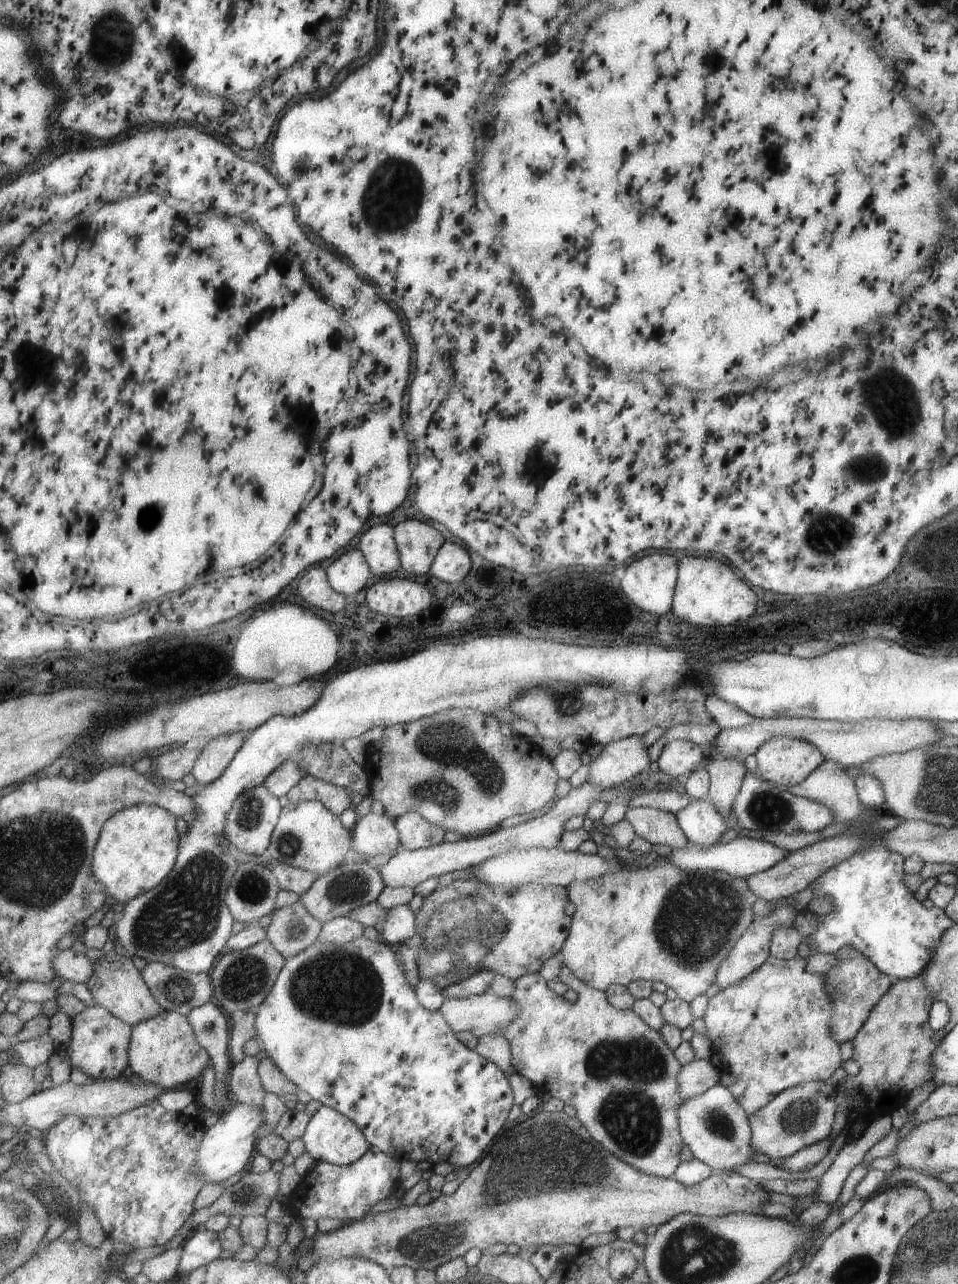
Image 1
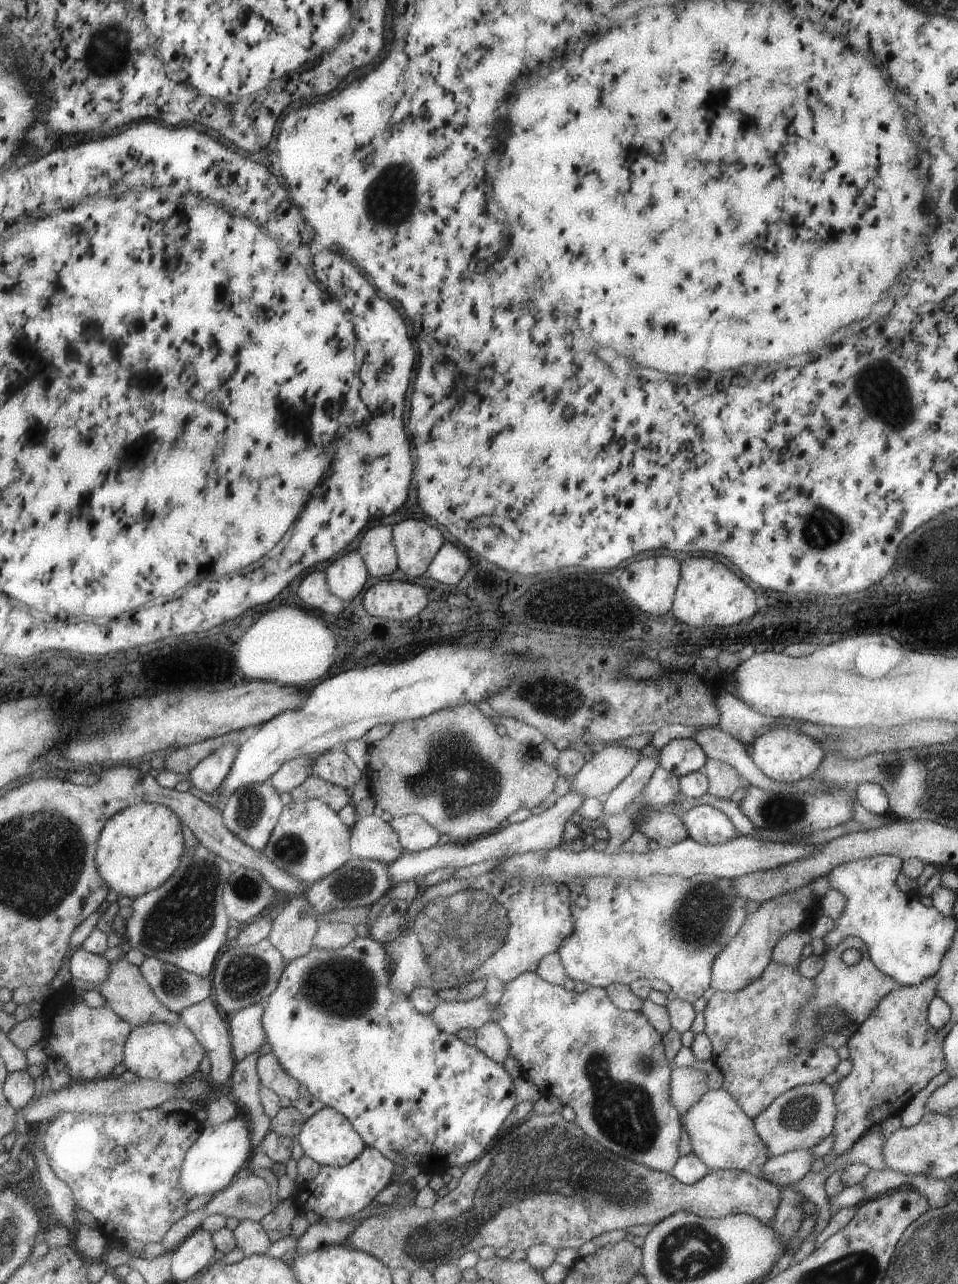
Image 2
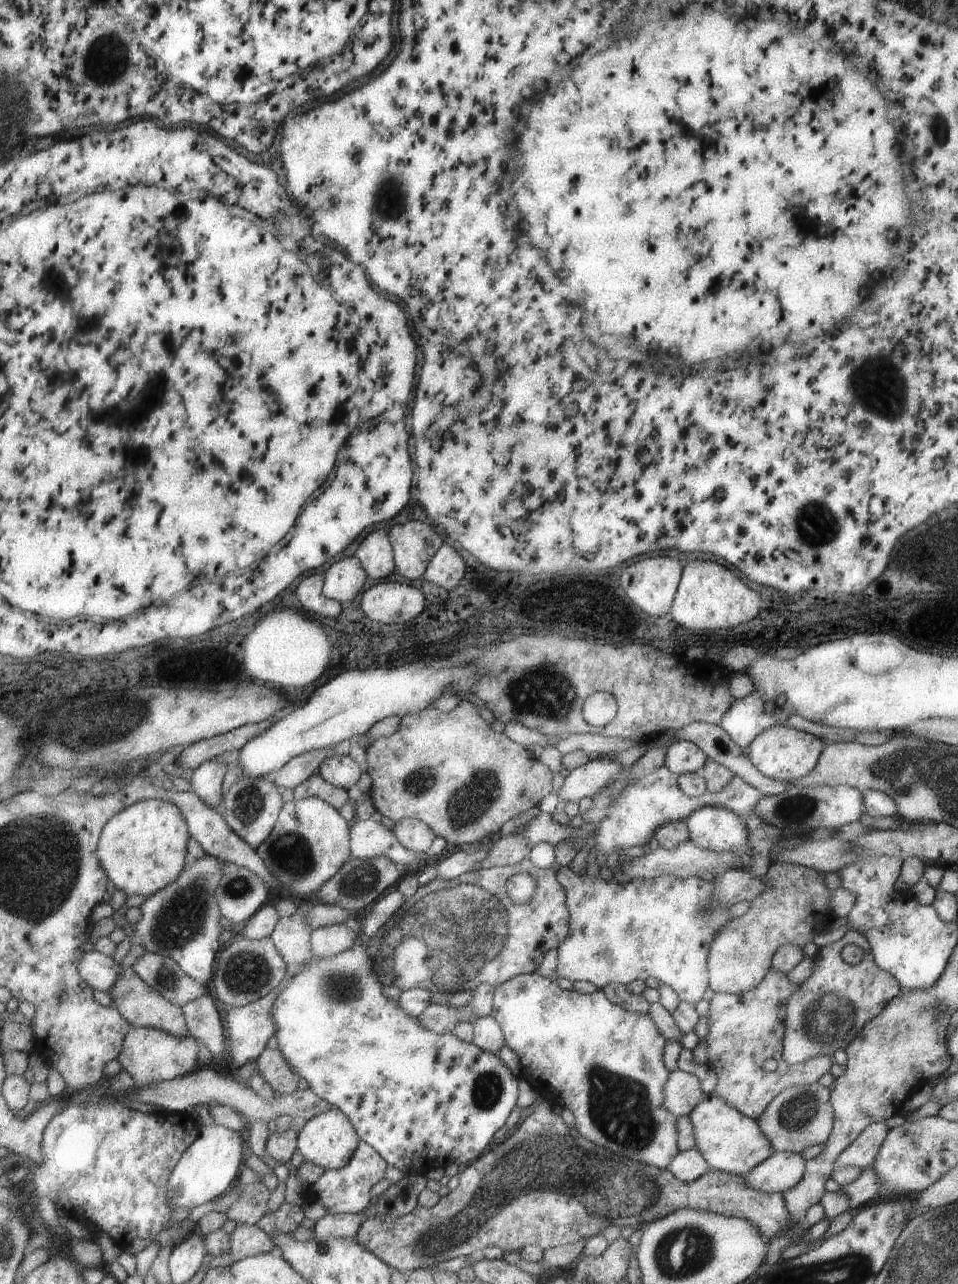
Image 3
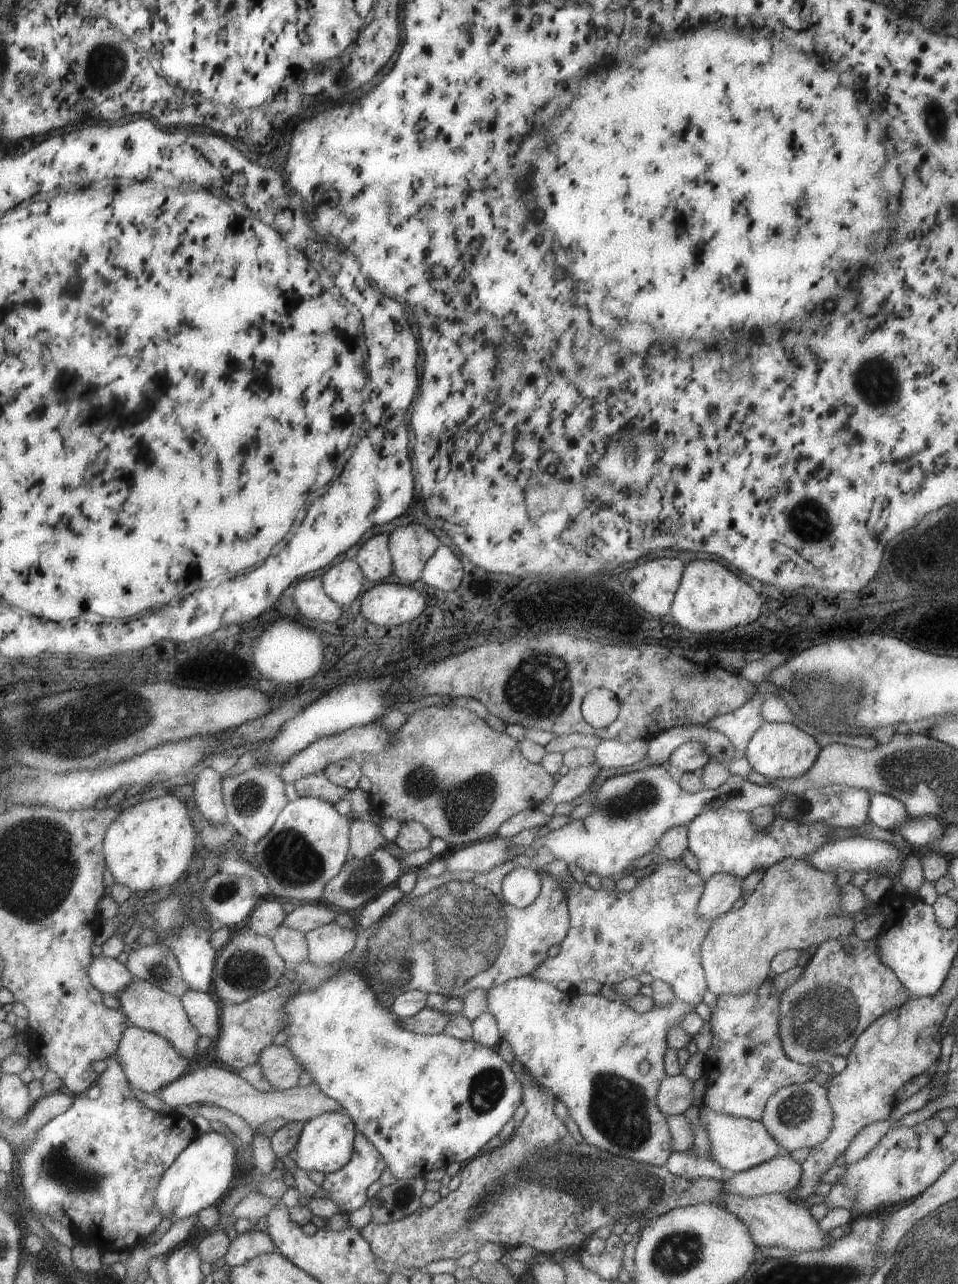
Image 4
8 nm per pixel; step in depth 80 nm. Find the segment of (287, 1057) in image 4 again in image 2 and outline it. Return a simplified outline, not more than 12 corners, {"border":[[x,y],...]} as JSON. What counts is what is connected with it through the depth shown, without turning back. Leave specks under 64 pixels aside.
{"border":[[274,1053],[260,1056],[262,1084],[292,1103],[299,1080],[284,1070]]}

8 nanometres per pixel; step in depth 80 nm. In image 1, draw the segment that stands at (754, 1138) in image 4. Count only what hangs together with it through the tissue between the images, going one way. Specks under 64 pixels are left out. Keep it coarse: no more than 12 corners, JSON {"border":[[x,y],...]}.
{"border":[[720,1083],[680,1102],[693,1158],[712,1171],[751,1162],[747,1115]]}

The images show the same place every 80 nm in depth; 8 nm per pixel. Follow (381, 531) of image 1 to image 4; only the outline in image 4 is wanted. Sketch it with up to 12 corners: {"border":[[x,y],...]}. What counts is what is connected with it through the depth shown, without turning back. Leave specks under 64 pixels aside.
{"border":[[387,534],[367,538],[353,560],[371,585],[391,574]]}

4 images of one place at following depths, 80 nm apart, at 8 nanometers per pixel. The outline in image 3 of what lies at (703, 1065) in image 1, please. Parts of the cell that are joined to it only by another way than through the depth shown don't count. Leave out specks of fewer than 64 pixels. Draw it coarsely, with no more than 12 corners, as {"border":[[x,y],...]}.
{"border":[[675,1069],[663,1088],[663,1108],[688,1116],[704,1098],[700,1081]]}

